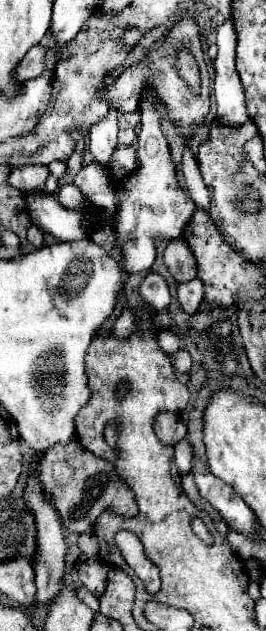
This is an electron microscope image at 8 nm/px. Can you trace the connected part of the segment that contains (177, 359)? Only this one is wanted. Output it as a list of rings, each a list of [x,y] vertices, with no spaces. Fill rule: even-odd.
[[[178,351],[173,356],[173,365],[180,373],[188,374],[192,368],[192,357],[187,351]]]

